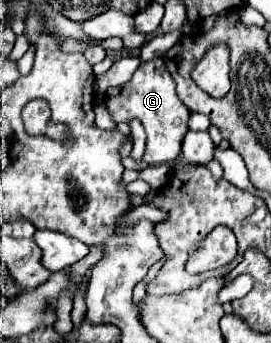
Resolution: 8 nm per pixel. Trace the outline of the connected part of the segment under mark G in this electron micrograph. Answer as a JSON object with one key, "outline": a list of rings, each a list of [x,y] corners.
{"outline":[[[160,58],[142,62],[140,68],[136,70],[136,74],[132,76],[132,82],[126,82],[124,86],[116,86],[116,88],[108,90],[106,108],[116,122],[126,122],[126,124],[130,120],[142,122],[146,136],[148,136],[146,154],[144,154],[144,162],[148,166],[174,162],[178,158],[184,134],[188,132],[190,112],[182,104],[182,100],[176,96],[176,82],[172,80],[170,72],[166,70],[166,66]]]}

